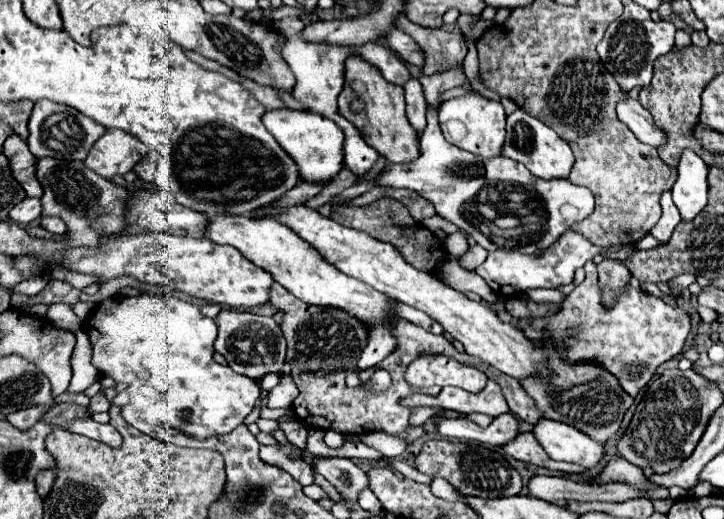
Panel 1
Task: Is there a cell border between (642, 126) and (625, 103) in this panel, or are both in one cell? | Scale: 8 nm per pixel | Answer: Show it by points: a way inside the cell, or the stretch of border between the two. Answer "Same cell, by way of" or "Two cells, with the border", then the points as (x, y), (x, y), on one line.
Same cell, by way of (638, 119)

